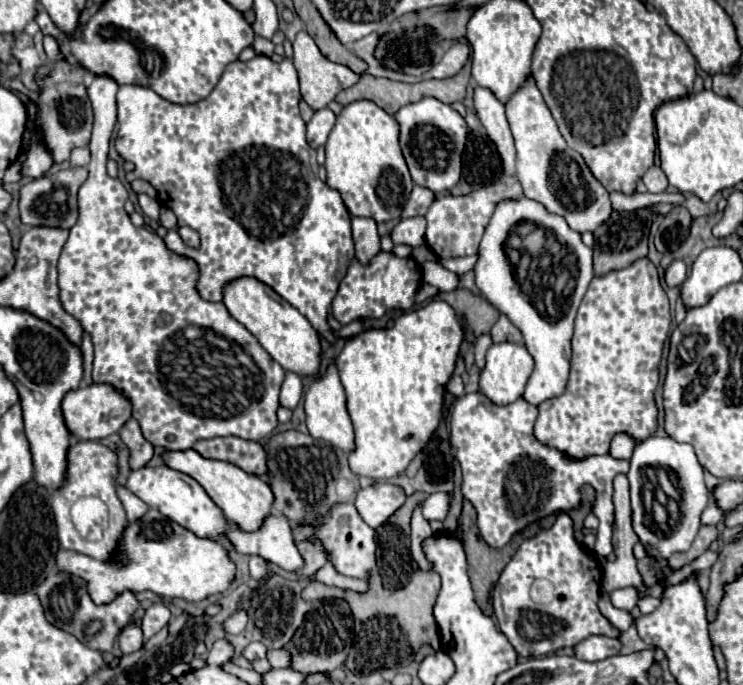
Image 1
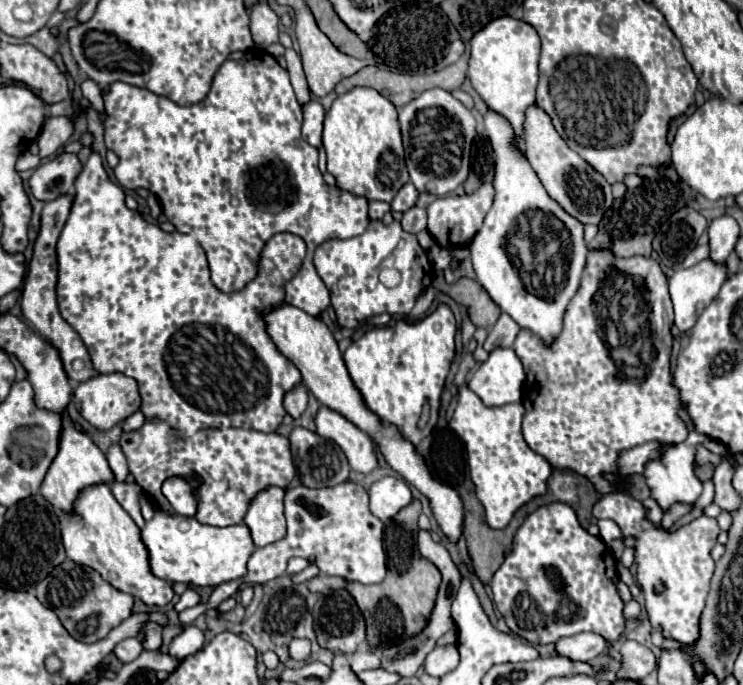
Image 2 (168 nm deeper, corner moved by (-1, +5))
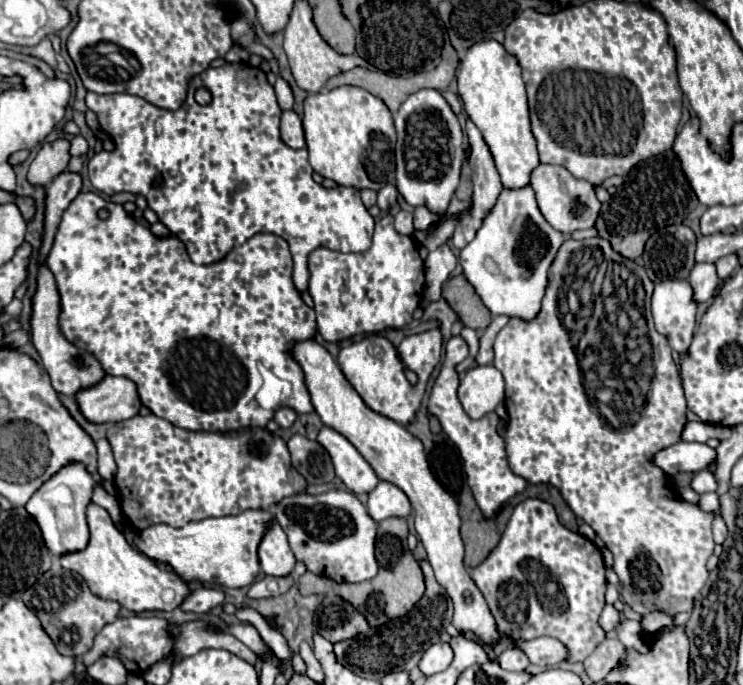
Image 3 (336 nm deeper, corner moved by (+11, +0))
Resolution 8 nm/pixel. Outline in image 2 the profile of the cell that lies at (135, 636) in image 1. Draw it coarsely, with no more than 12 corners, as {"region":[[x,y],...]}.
{"region":[[134,639],[120,641],[114,653],[122,663],[130,663],[144,647]]}

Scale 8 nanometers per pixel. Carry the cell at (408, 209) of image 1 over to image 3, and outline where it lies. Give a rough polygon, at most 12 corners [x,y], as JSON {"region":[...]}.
{"region":[[392,184],[378,192],[378,208],[382,212],[396,204],[396,190]]}

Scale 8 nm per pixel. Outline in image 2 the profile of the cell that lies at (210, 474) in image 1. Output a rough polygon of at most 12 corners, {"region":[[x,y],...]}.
{"region":[[266,487],[248,505],[244,523],[254,545],[286,535],[284,489]]}

